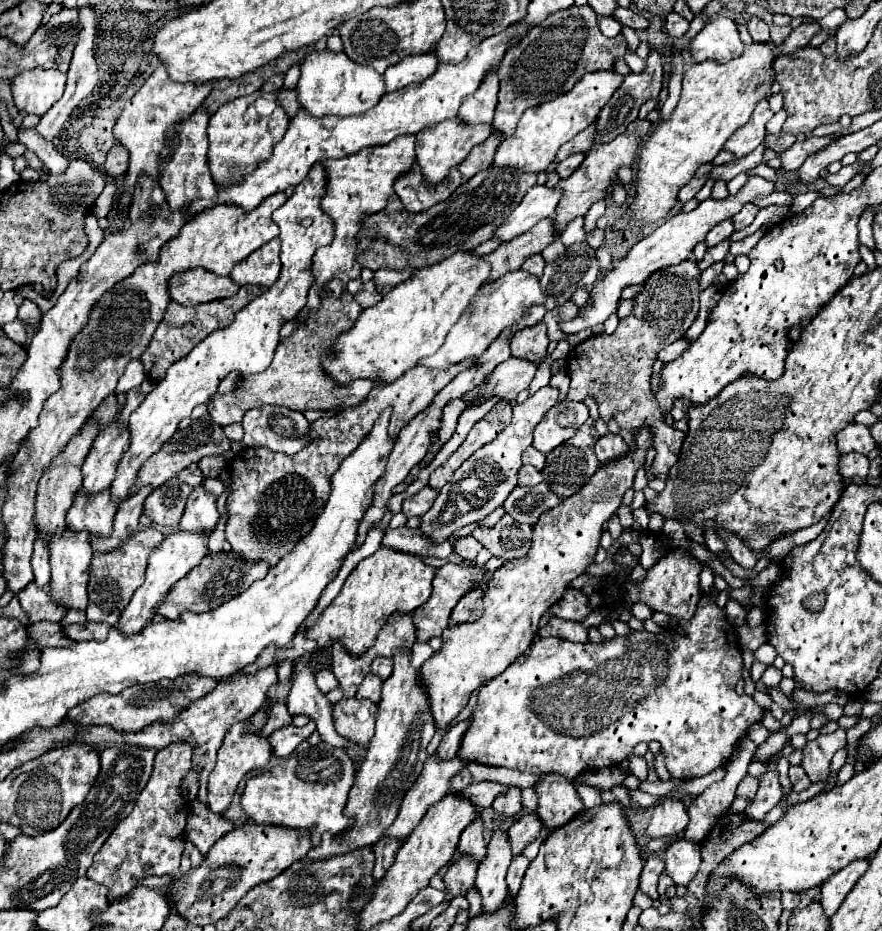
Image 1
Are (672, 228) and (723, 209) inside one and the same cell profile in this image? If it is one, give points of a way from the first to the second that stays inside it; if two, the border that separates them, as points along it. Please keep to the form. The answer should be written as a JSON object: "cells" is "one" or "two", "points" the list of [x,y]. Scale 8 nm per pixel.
{"cells":"one","points":[[696,219]]}

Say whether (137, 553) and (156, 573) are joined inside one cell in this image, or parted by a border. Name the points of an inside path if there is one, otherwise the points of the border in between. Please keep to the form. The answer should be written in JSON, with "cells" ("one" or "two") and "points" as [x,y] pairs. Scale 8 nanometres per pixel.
{"cells":"two","points":[[120,614],[125,612],[135,591],[145,580],[149,557],[164,539]]}

